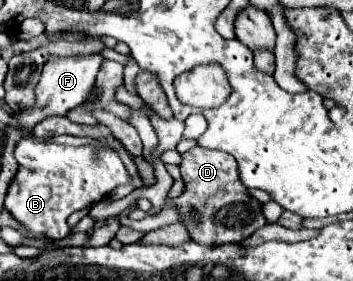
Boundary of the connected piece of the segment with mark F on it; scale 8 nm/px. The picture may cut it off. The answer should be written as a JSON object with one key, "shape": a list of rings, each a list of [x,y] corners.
{"shape":[[[89,54],[89,56],[67,56],[67,58],[49,58],[43,66],[43,74],[41,80],[35,88],[37,94],[37,106],[31,110],[23,110],[17,118],[21,122],[23,128],[31,130],[33,124],[37,124],[39,120],[53,116],[53,114],[67,114],[67,110],[83,104],[93,88],[93,82],[97,78],[97,72],[101,70],[101,64],[105,62],[105,58],[101,54]]]}

